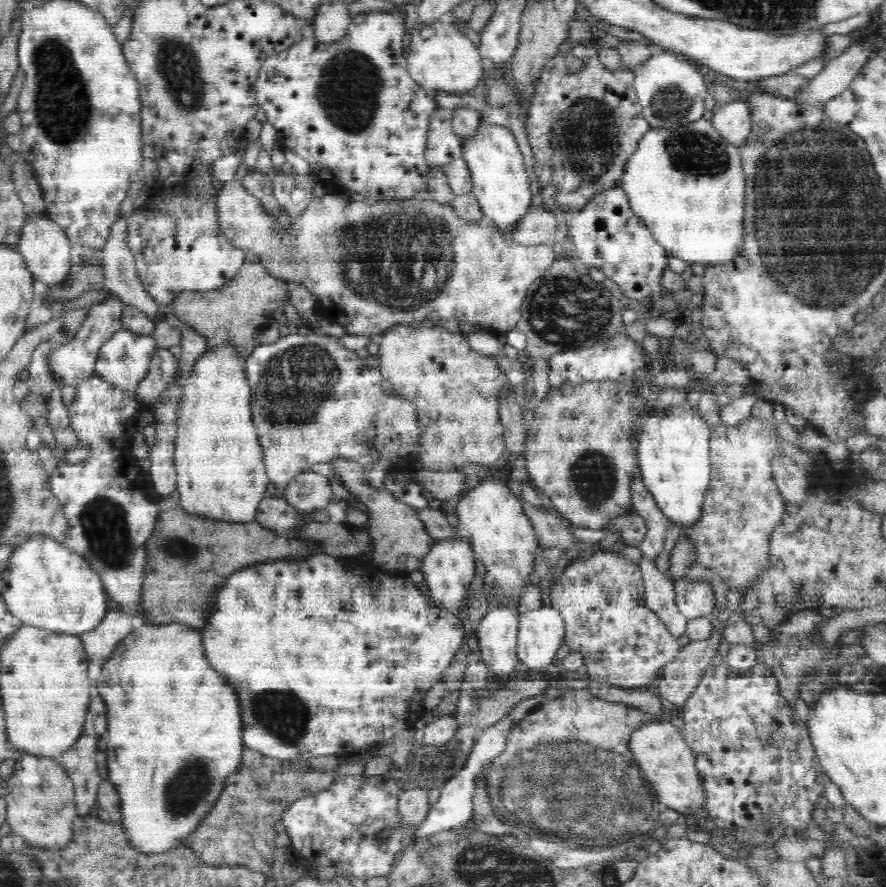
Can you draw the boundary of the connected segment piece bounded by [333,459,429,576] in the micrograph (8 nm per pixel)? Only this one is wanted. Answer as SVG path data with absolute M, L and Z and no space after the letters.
M340 459L333 463L334 473L343 481L352 499L359 500L369 515L369 531L373 538L373 564L386 572L396 572L396 576L408 576L421 568L422 561L429 550L428 533L418 519L417 513L406 503L400 502L386 489L374 489L366 485L364 467L350 459Z

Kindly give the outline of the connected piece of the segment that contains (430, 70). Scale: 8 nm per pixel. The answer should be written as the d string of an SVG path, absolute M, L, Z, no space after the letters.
M438 20L418 24L412 31L409 49L410 53L407 54L409 73L422 88L430 92L468 95L483 81L481 52L455 24L439 23Z

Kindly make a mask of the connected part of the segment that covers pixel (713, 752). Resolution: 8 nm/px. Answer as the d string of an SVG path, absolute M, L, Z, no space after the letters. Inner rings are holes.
M726 662L718 664L718 666L715 667L710 664L708 667L712 668L712 678L708 678L708 680L712 680L712 692L718 692L718 694L702 694L702 679L700 678L694 690L692 690L690 696L686 699L686 703L683 704L682 709L685 725L683 731L684 738L686 743L690 746L690 749L692 749L697 756L698 773L701 774L702 781L705 782L705 787L708 792L708 800L706 801L704 810L708 811L710 824L719 826L720 828L730 826L732 829L736 829L738 826L746 824L748 820L758 817L760 812L768 812L776 816L776 822L773 824L774 827L783 822L788 824L788 828L807 827L812 818L810 812L815 808L818 797L820 794L823 794L824 790L818 780L819 771L822 770L821 764L820 761L818 761L816 750L812 745L807 724L798 720L796 715L791 717L791 712L788 712L788 709L784 707L782 696L778 694L778 683L775 682L770 669L768 669L766 665L757 662L752 668L745 669L741 672L733 671L731 666ZM766 740L770 740L772 744L770 744L768 748L763 748L763 744Z

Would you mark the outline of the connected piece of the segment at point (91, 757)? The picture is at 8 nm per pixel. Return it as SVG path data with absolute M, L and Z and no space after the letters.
M85 732L73 749L60 754L59 763L70 778L74 789L75 806L80 817L96 807L97 788L101 784L96 765L96 742Z

